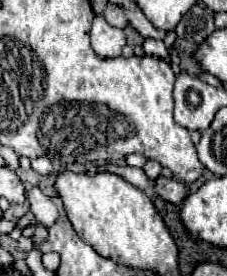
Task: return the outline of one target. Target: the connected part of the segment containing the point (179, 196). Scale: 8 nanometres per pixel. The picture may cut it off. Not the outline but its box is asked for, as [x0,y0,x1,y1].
[155,177,187,205]

